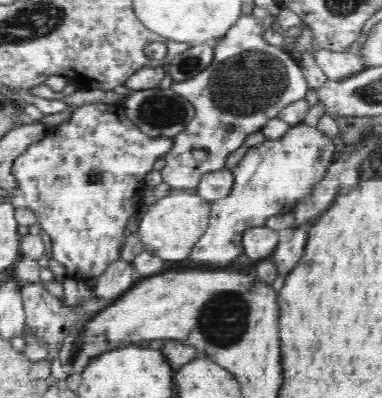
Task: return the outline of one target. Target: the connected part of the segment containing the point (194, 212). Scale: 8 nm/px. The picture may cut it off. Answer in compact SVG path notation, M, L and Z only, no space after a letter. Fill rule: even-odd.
M173 190L168 195L158 199L149 206L138 226L138 233L142 237L140 243L151 255L160 257L165 261L184 261L189 257L189 252L195 247L199 238L209 227L210 201L203 199L195 190Z

